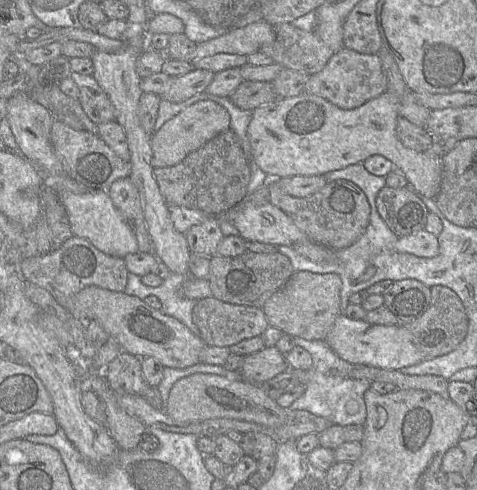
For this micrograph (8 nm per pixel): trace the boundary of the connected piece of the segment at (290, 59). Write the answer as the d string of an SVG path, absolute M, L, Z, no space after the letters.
M292 23L272 26L275 27L276 38L260 51L286 69L312 75L320 72L334 54L314 31L301 30Z

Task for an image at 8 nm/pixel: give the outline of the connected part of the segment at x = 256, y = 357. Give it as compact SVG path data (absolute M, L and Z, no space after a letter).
M265 346L262 350L244 357L239 373L241 379L260 385L287 368L285 355L276 346Z

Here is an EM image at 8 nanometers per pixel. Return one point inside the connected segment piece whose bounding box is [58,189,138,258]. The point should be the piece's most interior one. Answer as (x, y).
(92, 215)

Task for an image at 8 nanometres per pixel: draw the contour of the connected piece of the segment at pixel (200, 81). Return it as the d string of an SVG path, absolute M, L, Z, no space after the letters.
M197 69L185 75L172 77L172 85L161 95L161 98L172 103L183 102L206 91L214 75L212 71Z

